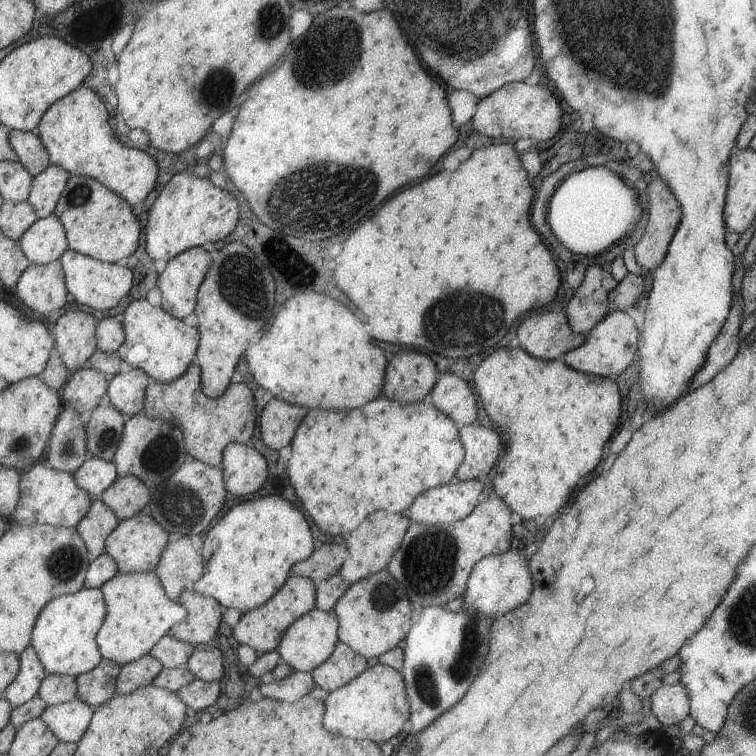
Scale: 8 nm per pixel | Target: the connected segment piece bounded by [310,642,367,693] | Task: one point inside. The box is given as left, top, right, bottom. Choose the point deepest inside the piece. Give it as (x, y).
(343, 664)

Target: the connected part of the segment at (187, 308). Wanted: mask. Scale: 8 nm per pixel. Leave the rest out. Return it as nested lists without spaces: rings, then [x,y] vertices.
[[[201,247],[185,250],[171,258],[163,271],[157,274],[160,307],[177,319],[194,313],[197,288],[210,263],[211,256]]]

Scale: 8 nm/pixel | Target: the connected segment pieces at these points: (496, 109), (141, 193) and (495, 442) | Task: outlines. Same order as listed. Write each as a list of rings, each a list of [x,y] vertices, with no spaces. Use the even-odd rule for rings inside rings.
[[[511,82],[501,86],[492,94],[477,101],[475,114],[470,119],[471,128],[481,135],[493,139],[518,140],[531,138],[536,142],[547,141],[561,131],[561,110],[551,90],[541,83],[530,86],[525,82]]]
[[[81,86],[53,102],[41,116],[35,134],[46,149],[50,165],[59,166],[67,175],[97,180],[133,207],[151,192],[157,178],[157,164],[145,152],[121,146],[108,124],[109,108],[96,93]]]
[[[479,423],[458,426],[458,434],[464,456],[457,466],[454,479],[465,481],[485,478],[501,452],[499,434]]]

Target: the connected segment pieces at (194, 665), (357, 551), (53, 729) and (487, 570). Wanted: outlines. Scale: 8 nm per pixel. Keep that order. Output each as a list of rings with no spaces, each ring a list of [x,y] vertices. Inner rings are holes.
[[[207,643],[194,646],[193,653],[189,656],[185,666],[194,679],[214,682],[223,678],[221,652]]]
[[[373,512],[357,526],[350,534],[344,538],[345,547],[347,548],[349,559],[342,565],[339,574],[349,585],[354,584],[361,578],[366,578],[375,574],[379,570],[386,569],[387,562],[399,548],[403,539],[405,530],[409,527],[410,519],[405,513],[387,513]]]
[[[80,699],[47,705],[39,719],[61,743],[77,743],[92,718],[93,708]]]
[[[521,548],[507,550],[503,554],[487,554],[477,560],[469,572],[463,594],[463,610],[475,610],[477,614],[495,621],[501,614],[515,610],[531,595],[533,582],[528,561]]]

